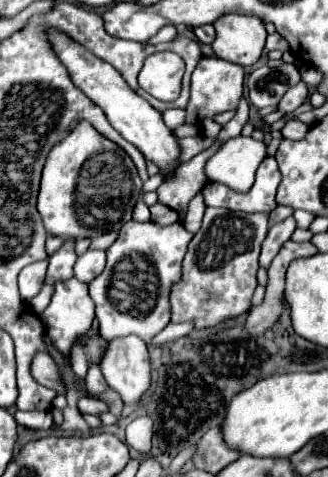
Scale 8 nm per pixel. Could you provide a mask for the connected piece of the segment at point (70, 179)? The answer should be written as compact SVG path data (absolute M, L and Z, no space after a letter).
M81 121L47 155L37 211L49 235L95 239L101 233L119 231L131 219L133 205L141 195L141 183L131 157L117 143L97 133L91 123Z

